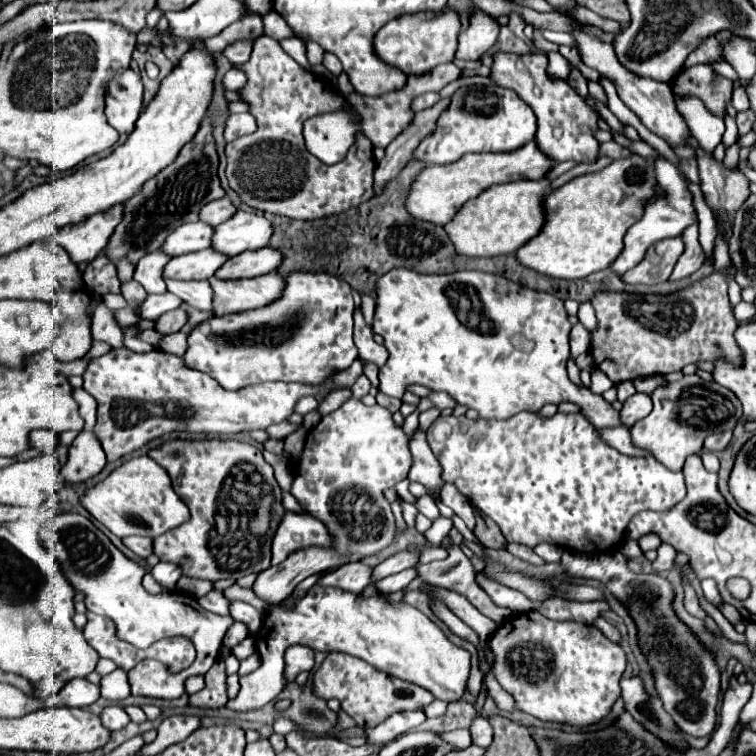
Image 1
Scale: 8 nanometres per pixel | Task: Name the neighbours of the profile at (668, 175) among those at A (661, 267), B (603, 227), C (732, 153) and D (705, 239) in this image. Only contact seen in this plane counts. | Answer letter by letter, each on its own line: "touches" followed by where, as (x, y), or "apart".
A: touches (647, 250)
B: touches (628, 229)
C: apart
D: touches (691, 198)

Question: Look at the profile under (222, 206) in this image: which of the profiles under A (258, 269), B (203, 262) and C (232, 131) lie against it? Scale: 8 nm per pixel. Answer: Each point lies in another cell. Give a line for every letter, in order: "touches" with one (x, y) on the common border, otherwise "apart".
A: apart
B: apart
C: apart

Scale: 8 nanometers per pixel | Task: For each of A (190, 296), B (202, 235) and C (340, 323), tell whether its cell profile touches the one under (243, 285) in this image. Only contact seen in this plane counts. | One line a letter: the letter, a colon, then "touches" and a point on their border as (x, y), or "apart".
A: touches (213, 295)
B: apart
C: touches (256, 308)

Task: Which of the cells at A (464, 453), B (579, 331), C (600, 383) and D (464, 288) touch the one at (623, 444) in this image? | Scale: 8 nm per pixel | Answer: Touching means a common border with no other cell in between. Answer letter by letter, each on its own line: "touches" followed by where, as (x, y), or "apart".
A: touches (618, 450)
B: apart
C: apart
D: touches (609, 426)

